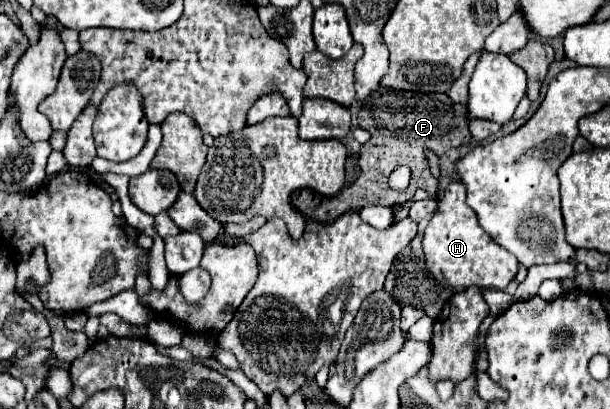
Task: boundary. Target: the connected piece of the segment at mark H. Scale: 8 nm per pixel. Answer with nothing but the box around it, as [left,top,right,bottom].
[424,183,518,293]

